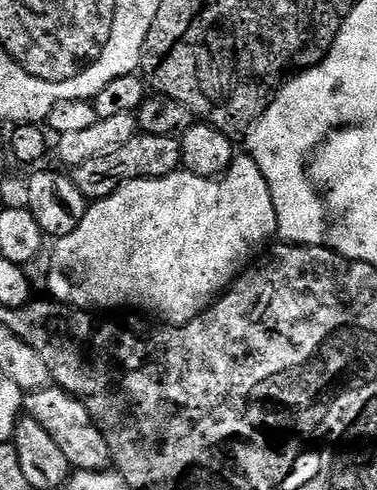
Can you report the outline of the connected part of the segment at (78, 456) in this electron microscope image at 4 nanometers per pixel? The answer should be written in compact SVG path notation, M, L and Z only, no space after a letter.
M58 386L39 388L35 392L28 392L24 395L22 411L53 438L61 454L70 462L72 469L81 472L93 472L108 467L111 459L111 451L107 449L103 435L95 429L93 418L89 418L89 410L73 396L67 395Z

